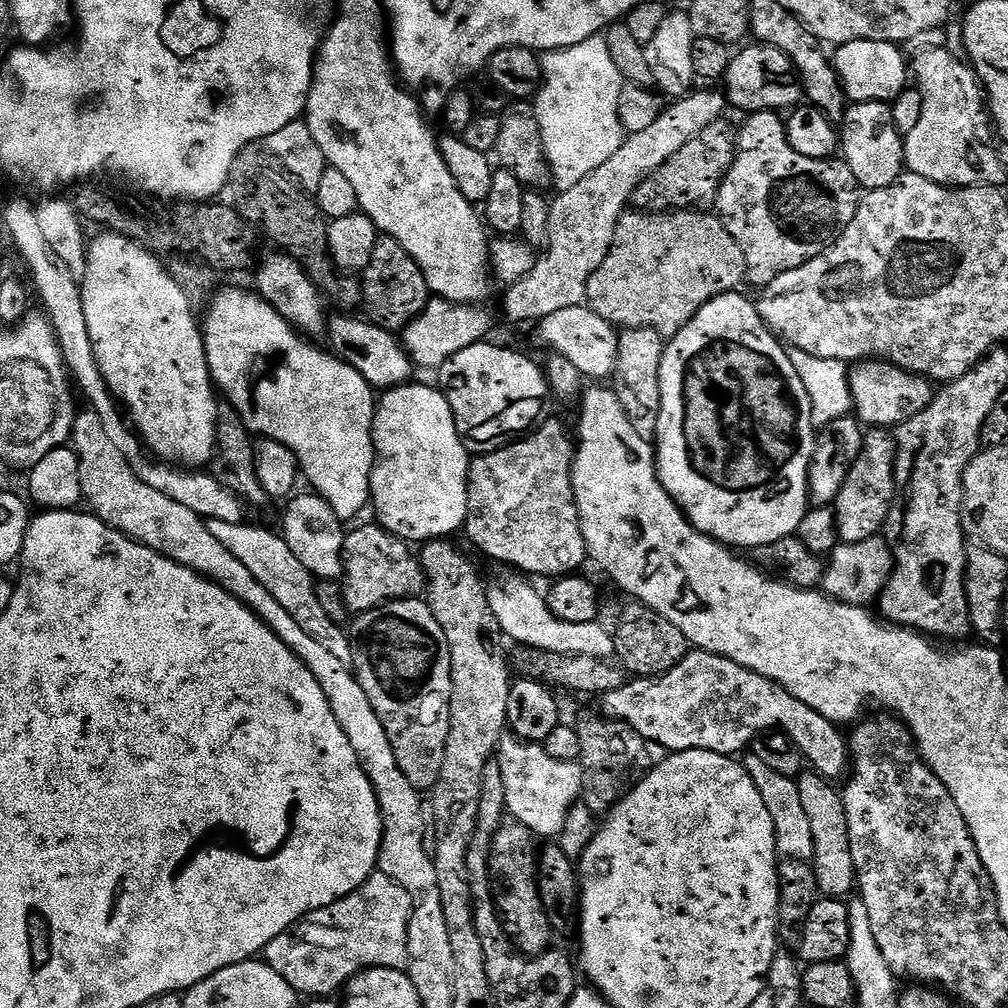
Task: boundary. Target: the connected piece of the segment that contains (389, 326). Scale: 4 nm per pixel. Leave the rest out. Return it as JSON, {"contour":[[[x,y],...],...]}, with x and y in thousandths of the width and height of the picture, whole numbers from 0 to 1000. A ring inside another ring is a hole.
{"contour":[[[378,233],[371,244],[371,252],[367,252],[367,264],[359,271],[359,302],[365,305],[364,316],[374,321],[376,325],[382,325],[385,329],[393,331],[421,309],[426,297],[425,281],[415,260],[411,260],[411,256],[403,252],[401,245],[392,236]]]}

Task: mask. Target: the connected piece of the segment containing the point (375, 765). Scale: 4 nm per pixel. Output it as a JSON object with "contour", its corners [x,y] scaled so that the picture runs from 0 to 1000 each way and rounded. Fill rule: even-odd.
{"contour":[[[87,403],[76,408],[69,437],[75,445],[75,452],[79,456],[79,477],[83,487],[82,495],[85,500],[87,496],[88,502],[86,501],[86,503],[102,520],[107,520],[111,524],[118,526],[123,532],[136,536],[138,540],[145,541],[149,546],[158,548],[166,556],[172,556],[172,558],[180,560],[183,563],[190,563],[199,571],[209,575],[210,578],[224,584],[232,594],[239,595],[281,637],[287,648],[302,660],[302,666],[307,667],[311,675],[315,677],[317,689],[322,690],[325,694],[325,704],[331,708],[333,721],[340,724],[343,737],[348,740],[351,748],[355,748],[357,758],[365,769],[365,775],[368,776],[369,783],[373,785],[377,811],[381,813],[381,826],[377,836],[377,852],[375,854],[376,864],[385,869],[395,879],[399,879],[399,883],[403,883],[403,887],[407,887],[409,892],[409,906],[405,912],[405,950],[407,955],[403,963],[409,974],[427,974],[429,978],[435,976],[433,968],[431,968],[431,954],[435,956],[440,950],[444,950],[446,954],[446,950],[450,950],[450,940],[446,938],[446,925],[442,923],[442,907],[438,907],[438,887],[435,883],[433,854],[427,844],[426,834],[425,837],[421,834],[423,802],[422,799],[421,802],[417,799],[418,787],[407,780],[407,776],[403,776],[403,768],[399,768],[399,764],[395,760],[395,752],[391,752],[387,732],[383,728],[371,700],[367,700],[367,692],[363,692],[363,687],[359,685],[359,681],[353,676],[350,664],[346,660],[335,657],[335,653],[331,653],[331,649],[327,649],[327,645],[323,645],[323,641],[319,641],[319,637],[315,637],[315,633],[309,631],[302,624],[301,619],[297,619],[291,613],[288,605],[284,605],[282,601],[277,600],[276,595],[252,573],[252,569],[248,569],[248,565],[244,565],[244,562],[240,562],[240,558],[236,558],[236,554],[232,554],[232,550],[228,550],[208,530],[205,519],[197,510],[191,508],[186,502],[181,502],[173,494],[167,494],[164,490],[158,489],[157,486],[145,482],[137,474],[137,470],[131,465],[129,458],[112,441],[111,437],[108,437],[108,433],[104,432],[101,418],[99,418],[92,405]]]}

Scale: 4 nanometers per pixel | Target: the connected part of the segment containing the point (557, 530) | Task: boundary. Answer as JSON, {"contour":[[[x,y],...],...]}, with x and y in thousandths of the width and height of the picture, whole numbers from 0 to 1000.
{"contour":[[[541,420],[539,424],[535,426],[535,428],[533,428],[531,431],[525,432],[523,435],[517,435],[507,440],[503,440],[503,442],[501,442],[500,444],[494,445],[493,448],[473,451],[471,455],[467,457],[466,463],[464,465],[464,519],[462,521],[462,529],[464,528],[465,534],[468,535],[469,542],[472,544],[477,544],[477,546],[480,547],[481,550],[484,551],[485,554],[488,556],[497,556],[497,558],[500,560],[509,560],[510,563],[517,563],[518,566],[525,567],[525,569],[528,571],[548,571],[547,573],[559,573],[564,569],[571,569],[576,566],[575,563],[578,562],[579,556],[581,560],[583,543],[580,542],[579,535],[577,534],[577,526],[575,525],[575,511],[573,510],[573,506],[571,505],[571,495],[569,494],[569,486],[567,485],[567,458],[569,455],[569,440],[568,438],[565,436],[565,433],[565,438],[563,438],[563,433],[562,430],[560,430],[560,425],[558,422],[543,421],[544,420]]]}

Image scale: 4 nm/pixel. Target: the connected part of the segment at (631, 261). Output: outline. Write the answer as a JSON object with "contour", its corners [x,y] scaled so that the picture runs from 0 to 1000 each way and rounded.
{"contour":[[[668,208],[665,210],[620,209],[609,228],[607,243],[597,260],[597,264],[593,268],[589,268],[589,272],[583,281],[582,305],[586,306],[588,310],[592,310],[601,320],[610,323],[612,326],[646,327],[660,335],[666,335],[673,331],[673,327],[677,327],[684,321],[688,315],[688,312],[692,312],[692,308],[696,308],[696,304],[700,304],[700,300],[704,300],[713,294],[718,294],[721,290],[731,289],[735,285],[733,282],[737,283],[739,281],[742,272],[740,256],[736,252],[736,244],[732,244],[732,240],[728,240],[728,236],[724,236],[724,232],[718,227],[718,222],[714,218],[713,213],[705,212],[706,214],[701,214],[702,212],[698,208]]]}

